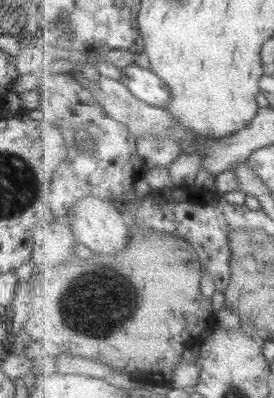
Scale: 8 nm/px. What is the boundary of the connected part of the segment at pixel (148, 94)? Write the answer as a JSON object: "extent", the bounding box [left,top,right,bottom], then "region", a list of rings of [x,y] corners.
{"extent":[123,64,174,107],"region":[[[131,64],[123,69],[123,81],[141,100],[160,107],[171,104],[174,97],[173,89],[156,71],[138,64]]]}

